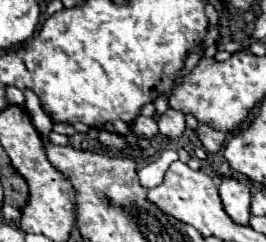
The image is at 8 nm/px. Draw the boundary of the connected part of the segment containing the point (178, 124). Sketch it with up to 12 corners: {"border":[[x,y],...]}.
{"border":[[168,110],[160,116],[160,134],[182,136],[184,114]]}

